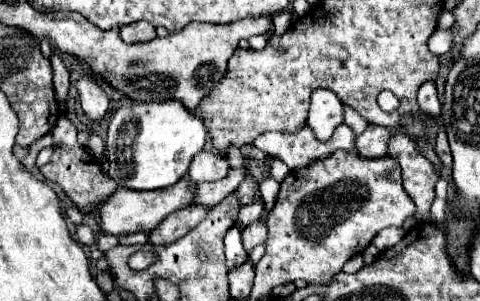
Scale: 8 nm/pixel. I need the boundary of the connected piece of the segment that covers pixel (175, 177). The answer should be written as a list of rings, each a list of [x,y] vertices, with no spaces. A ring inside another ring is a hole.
[[[179,100],[135,102],[121,106],[107,128],[109,176],[119,188],[159,190],[179,182],[197,152],[203,150],[207,128],[199,116],[185,110]]]

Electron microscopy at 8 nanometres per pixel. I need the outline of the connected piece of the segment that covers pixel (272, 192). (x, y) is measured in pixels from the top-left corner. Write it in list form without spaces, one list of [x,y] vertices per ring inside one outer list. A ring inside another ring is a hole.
[[[270,176],[259,184],[259,190],[261,192],[263,201],[265,202],[265,209],[261,214],[259,221],[266,223],[269,212],[276,203],[280,190],[280,183]]]

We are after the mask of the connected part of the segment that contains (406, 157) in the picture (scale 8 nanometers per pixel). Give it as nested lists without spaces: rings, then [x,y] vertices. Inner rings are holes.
[[[395,132],[391,136],[389,156],[393,156],[401,164],[403,186],[417,206],[415,218],[419,222],[427,222],[429,208],[435,200],[435,184],[441,178],[439,172],[433,168],[433,164],[425,156],[421,156],[415,142],[403,132]]]

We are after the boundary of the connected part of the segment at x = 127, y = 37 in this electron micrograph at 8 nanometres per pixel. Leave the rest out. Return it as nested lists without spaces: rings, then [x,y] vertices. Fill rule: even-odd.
[[[133,22],[127,26],[121,26],[121,38],[127,44],[149,42],[155,38],[155,28],[149,22]]]

